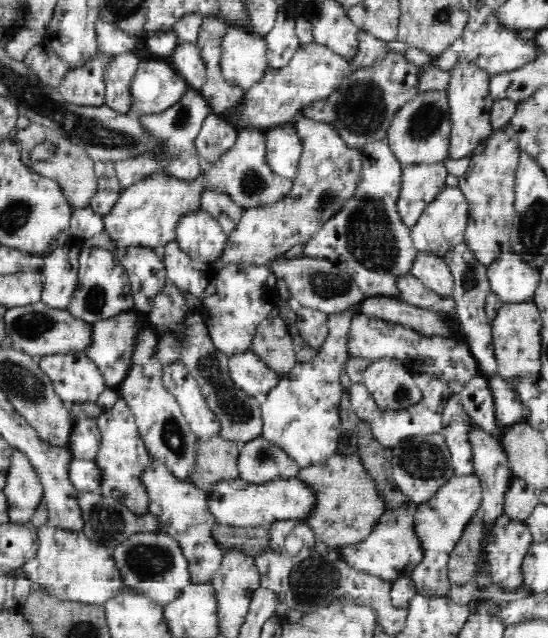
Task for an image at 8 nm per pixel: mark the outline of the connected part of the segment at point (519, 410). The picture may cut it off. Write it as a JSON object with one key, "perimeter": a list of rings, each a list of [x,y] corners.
{"perimeter":[[[486,376],[490,390],[494,397],[496,423],[500,427],[510,427],[514,424],[526,422],[526,407],[510,389],[510,385],[502,377]]]}

